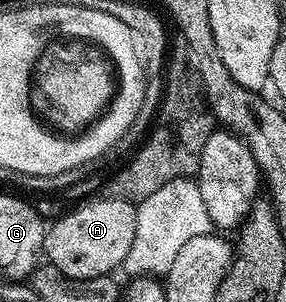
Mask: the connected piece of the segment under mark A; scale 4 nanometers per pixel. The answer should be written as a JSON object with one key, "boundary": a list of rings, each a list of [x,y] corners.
{"boundary":[[[111,199],[112,201],[88,201],[77,209],[69,211],[65,217],[47,226],[44,239],[43,256],[47,264],[58,267],[62,275],[70,275],[74,279],[90,279],[115,274],[121,268],[123,260],[129,254],[130,245],[134,240],[135,215],[137,206],[130,201]]]}

